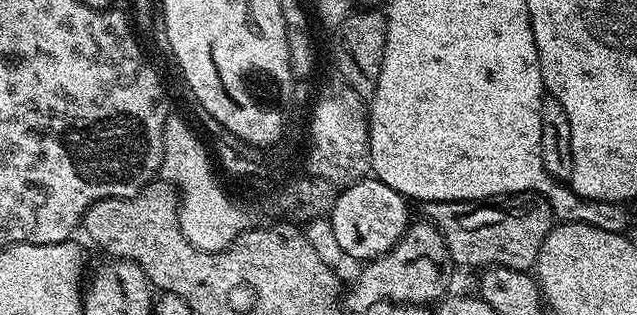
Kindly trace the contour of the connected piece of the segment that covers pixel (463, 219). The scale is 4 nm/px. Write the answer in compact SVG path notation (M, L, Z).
M538 195L533 200L534 206L531 209L522 209L519 213L501 213L498 209L489 209L489 204L486 203L479 204L471 208L474 209L471 213L466 213L468 205L464 201L443 205L434 203L429 206L428 217L442 230L450 252L450 260L455 266L503 265L530 271L537 266L540 247L556 224L554 209L546 202L547 198Z

